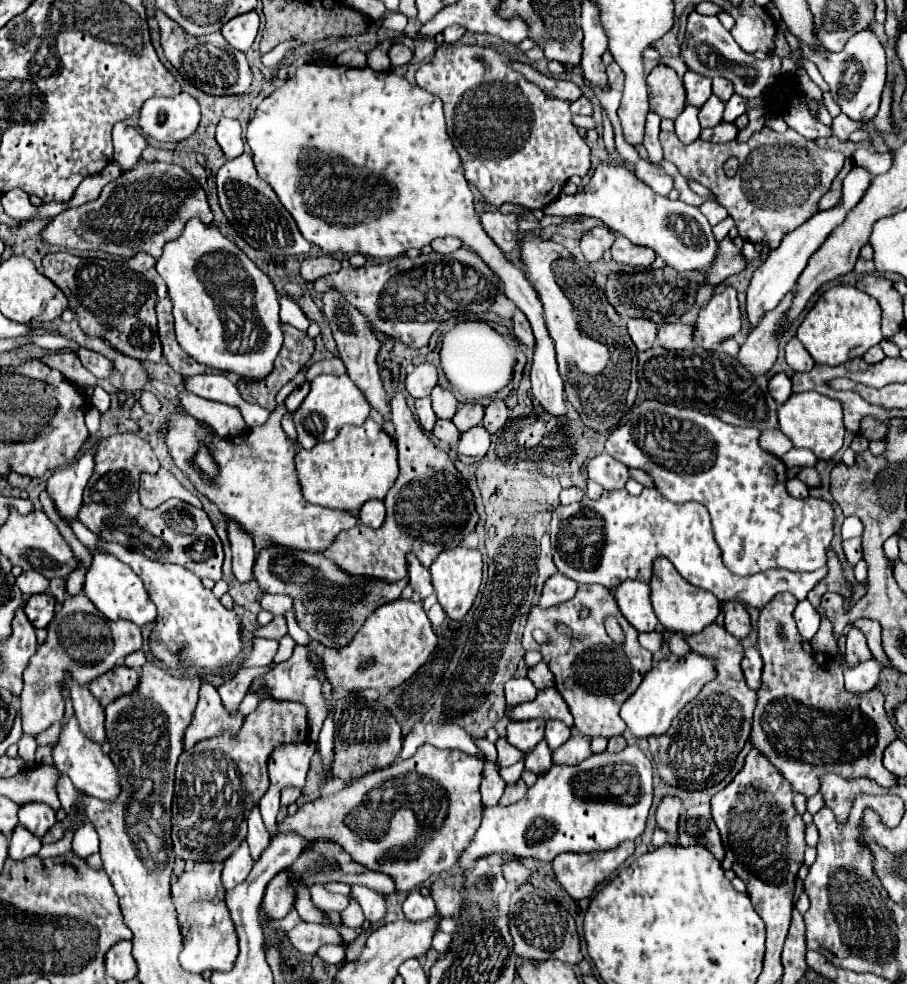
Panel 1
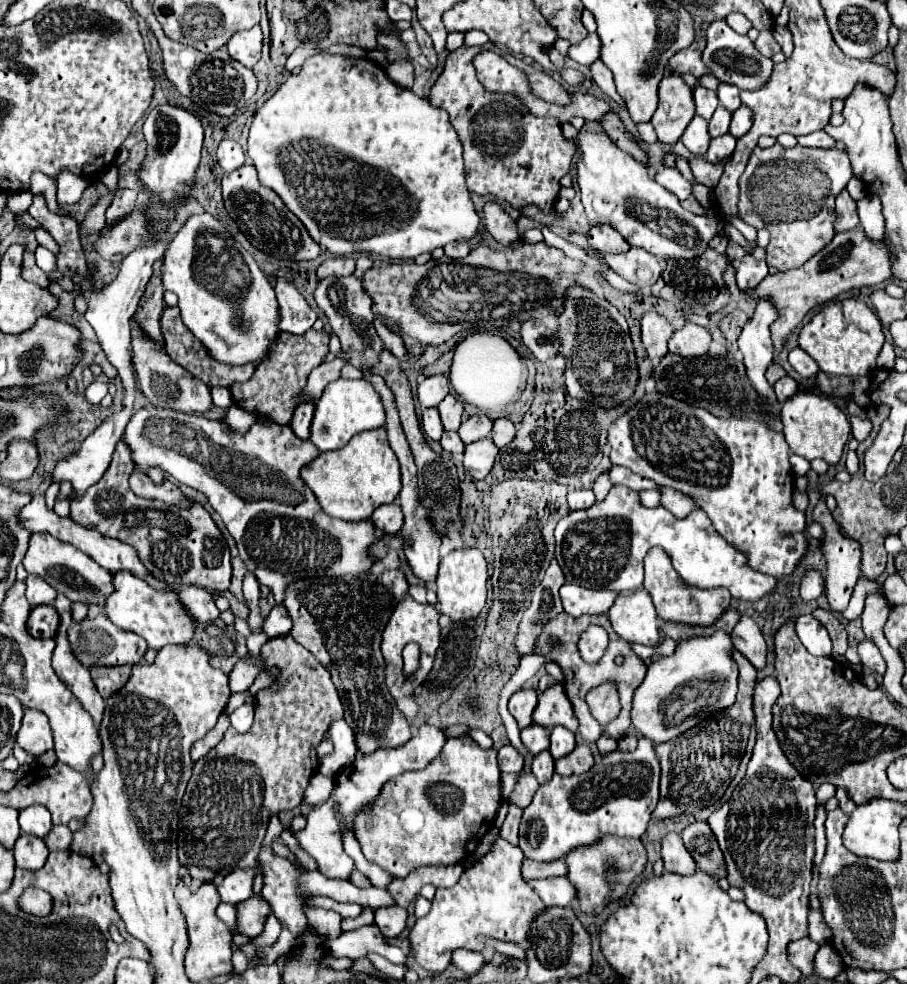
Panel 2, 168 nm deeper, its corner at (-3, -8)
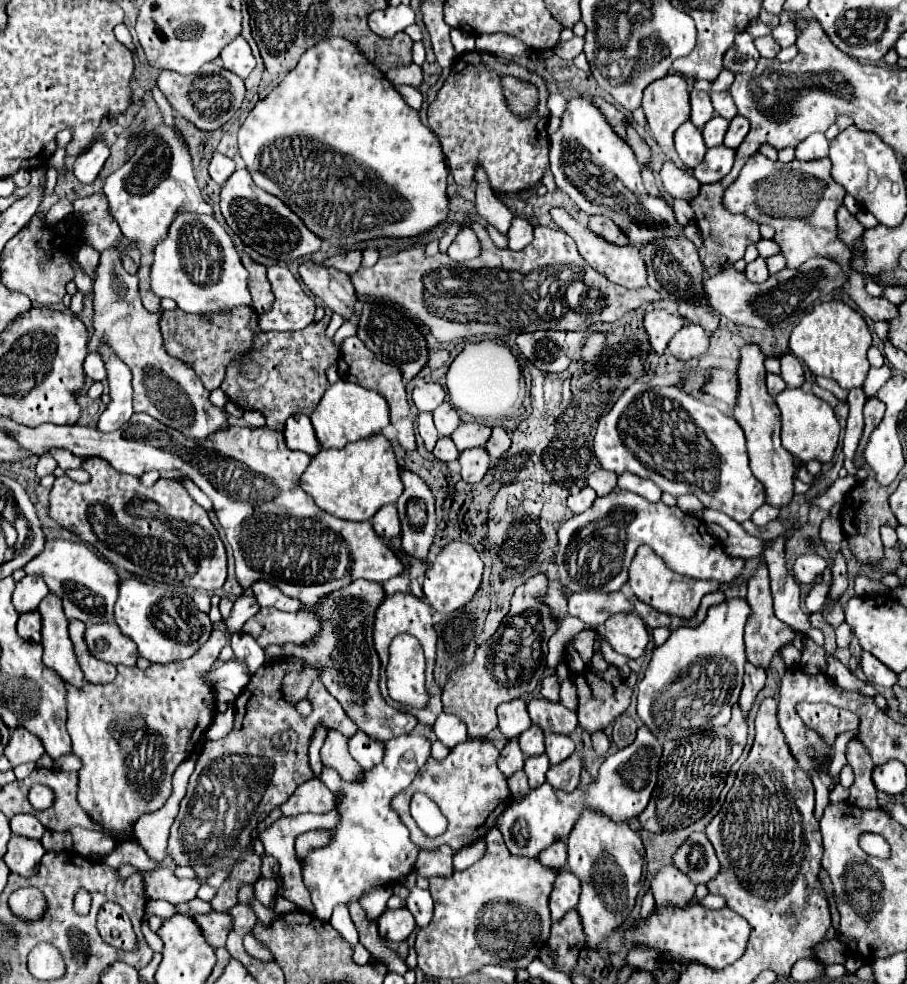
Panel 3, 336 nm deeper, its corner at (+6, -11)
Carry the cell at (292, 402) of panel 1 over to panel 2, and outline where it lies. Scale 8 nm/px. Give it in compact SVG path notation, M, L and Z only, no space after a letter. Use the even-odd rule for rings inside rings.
M300 403L294 411L294 417L290 421L290 427L294 429L294 433L302 439L308 439L310 433L310 421L312 421L312 413L314 413L314 405L312 403Z

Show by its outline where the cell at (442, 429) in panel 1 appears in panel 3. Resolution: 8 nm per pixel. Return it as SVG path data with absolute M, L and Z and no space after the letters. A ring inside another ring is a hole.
M439 438L433 454L441 462L451 462L451 460L459 458L459 452L457 452L457 448L455 448L455 444L453 444L451 438Z

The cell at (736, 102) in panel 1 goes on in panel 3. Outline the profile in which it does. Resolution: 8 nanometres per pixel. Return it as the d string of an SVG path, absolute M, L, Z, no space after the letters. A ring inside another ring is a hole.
M735 116L735 118L731 120L731 124L729 124L729 130L727 130L727 136L725 136L725 142L723 142L723 144L725 144L727 148L737 150L739 144L745 140L747 132L749 132L749 120L743 118L743 116Z

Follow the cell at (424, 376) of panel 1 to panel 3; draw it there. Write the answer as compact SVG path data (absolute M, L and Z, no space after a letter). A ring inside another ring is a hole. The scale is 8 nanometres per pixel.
M419 384L413 390L413 402L421 412L433 412L445 400L445 390L439 384Z

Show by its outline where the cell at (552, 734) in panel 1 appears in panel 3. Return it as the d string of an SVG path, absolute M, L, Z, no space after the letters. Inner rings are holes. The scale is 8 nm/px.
M547 734L545 736L545 754L549 756L551 764L561 764L563 760L567 760L573 752L575 752L575 744L569 736L563 734Z

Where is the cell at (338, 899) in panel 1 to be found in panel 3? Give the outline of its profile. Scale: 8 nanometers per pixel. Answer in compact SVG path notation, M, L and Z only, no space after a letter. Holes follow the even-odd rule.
M339 906L339 908L335 908L335 912L333 912L329 924L331 924L331 926L333 926L333 928L335 928L335 930L337 930L337 932L339 932L351 946L357 944L357 928L355 928L351 916L349 916L347 906Z

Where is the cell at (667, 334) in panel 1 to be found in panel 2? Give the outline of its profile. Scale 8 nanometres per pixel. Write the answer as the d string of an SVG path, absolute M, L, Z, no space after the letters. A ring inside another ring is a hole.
M686 323L668 341L670 353L682 355L682 357L706 355L708 347L710 347L710 333L704 327L694 323Z

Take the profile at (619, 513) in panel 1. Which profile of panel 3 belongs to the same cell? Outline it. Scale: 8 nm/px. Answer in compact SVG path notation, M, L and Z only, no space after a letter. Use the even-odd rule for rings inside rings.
M613 490L607 496L601 496L595 500L595 504L583 512L577 514L561 524L559 530L559 548L555 552L555 562L559 570L559 580L571 590L571 592L615 592L627 582L627 568L635 556L635 550L641 544L649 544L659 556L663 556L665 564L677 572L699 580L717 580L721 584L731 582L735 576L743 570L743 560L727 556L721 542L713 538L707 532L707 526L701 522L697 524L697 518L691 514L681 512L677 506L669 508L663 502L649 502L639 494L627 492L627 490Z

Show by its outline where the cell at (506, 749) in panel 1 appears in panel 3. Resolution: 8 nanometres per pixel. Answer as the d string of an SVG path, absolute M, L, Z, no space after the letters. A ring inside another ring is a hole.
M513 738L513 740L509 740L507 746L501 750L501 756L499 756L497 766L499 766L499 770L509 778L509 776L513 776L515 772L523 770L523 762L525 762L525 754L523 754L521 748L519 748L519 740Z

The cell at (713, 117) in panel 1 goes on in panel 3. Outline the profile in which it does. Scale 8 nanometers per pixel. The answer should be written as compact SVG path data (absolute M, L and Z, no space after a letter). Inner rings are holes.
M713 116L705 124L705 128L703 128L703 138L705 138L707 148L713 148L713 146L723 144L723 136L725 136L727 128L729 128L729 122L727 120L723 120L721 116Z

